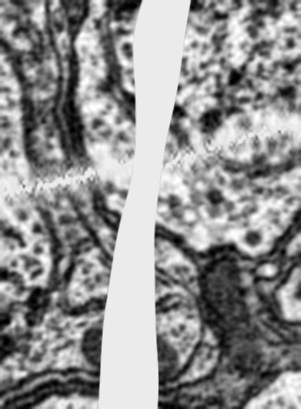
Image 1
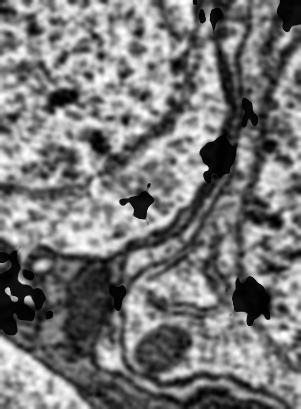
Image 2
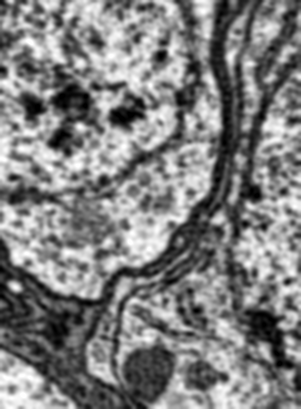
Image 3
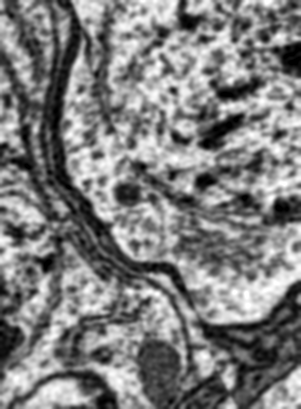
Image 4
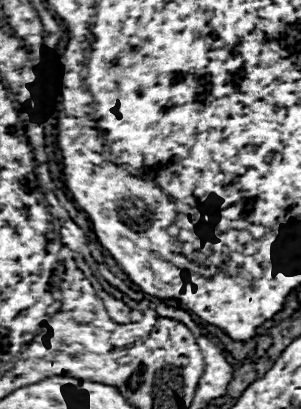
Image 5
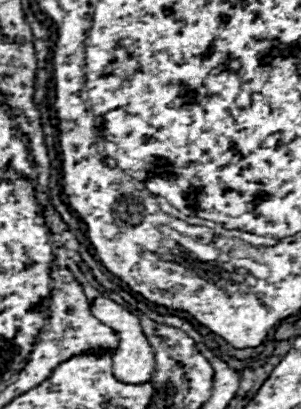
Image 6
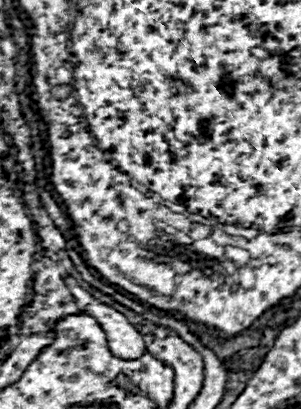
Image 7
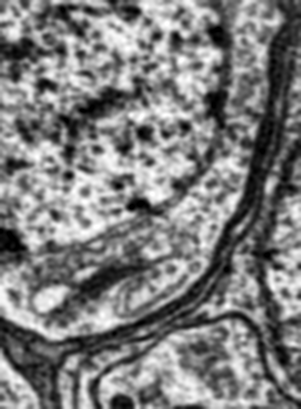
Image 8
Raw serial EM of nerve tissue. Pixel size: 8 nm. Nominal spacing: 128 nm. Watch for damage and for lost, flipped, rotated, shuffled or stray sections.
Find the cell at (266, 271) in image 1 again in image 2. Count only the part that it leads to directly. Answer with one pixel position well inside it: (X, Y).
(41, 266)

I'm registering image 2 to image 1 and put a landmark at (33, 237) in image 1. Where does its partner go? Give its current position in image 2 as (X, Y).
(257, 226)

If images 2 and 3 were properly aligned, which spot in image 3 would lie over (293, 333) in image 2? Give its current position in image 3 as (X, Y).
(285, 350)

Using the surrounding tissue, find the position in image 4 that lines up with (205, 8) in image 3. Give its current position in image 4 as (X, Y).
(102, 14)

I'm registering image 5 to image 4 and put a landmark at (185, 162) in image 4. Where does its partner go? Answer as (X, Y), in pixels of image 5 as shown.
(186, 139)

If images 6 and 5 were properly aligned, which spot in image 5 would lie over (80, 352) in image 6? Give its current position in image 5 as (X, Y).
(79, 358)

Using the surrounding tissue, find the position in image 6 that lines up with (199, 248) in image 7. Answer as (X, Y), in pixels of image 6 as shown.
(204, 265)

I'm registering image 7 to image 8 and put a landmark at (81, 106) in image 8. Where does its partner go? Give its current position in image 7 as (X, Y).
(200, 94)

